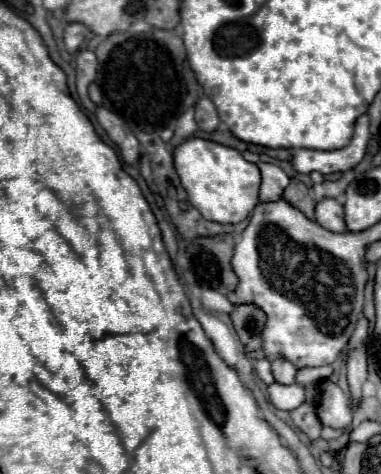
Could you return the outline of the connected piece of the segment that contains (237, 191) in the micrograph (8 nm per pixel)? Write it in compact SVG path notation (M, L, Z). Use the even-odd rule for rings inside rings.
M192 137L176 147L174 165L180 175L182 187L188 193L188 201L208 221L216 221L222 225L240 223L260 203L258 199L262 181L260 169L258 165L246 161L238 149L206 141L200 137Z

